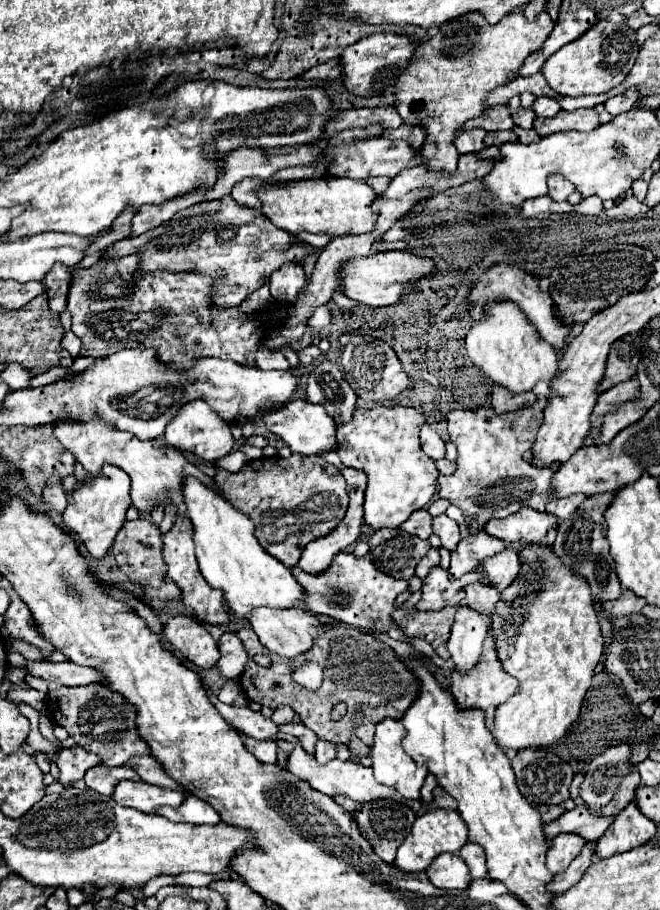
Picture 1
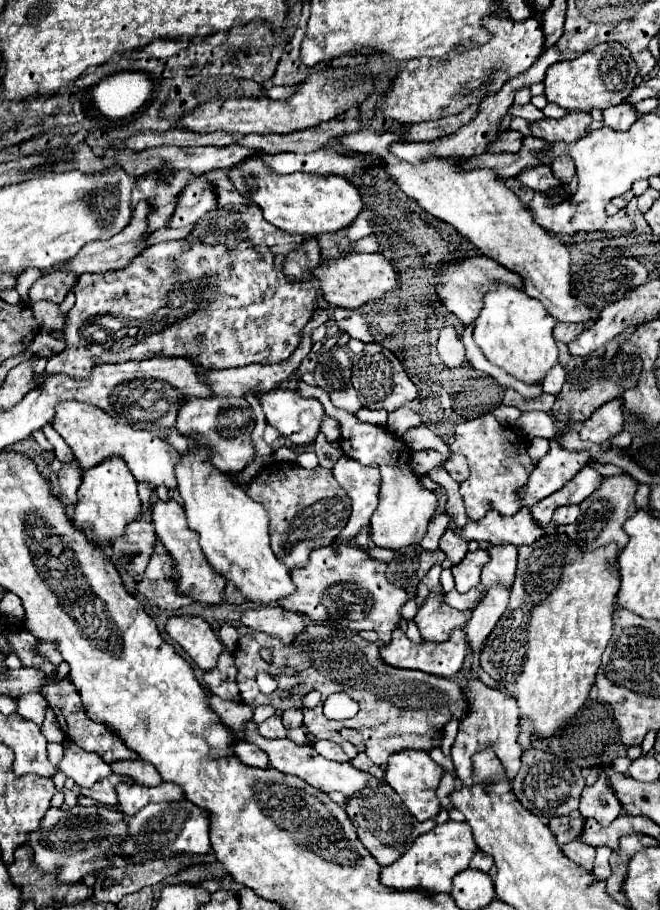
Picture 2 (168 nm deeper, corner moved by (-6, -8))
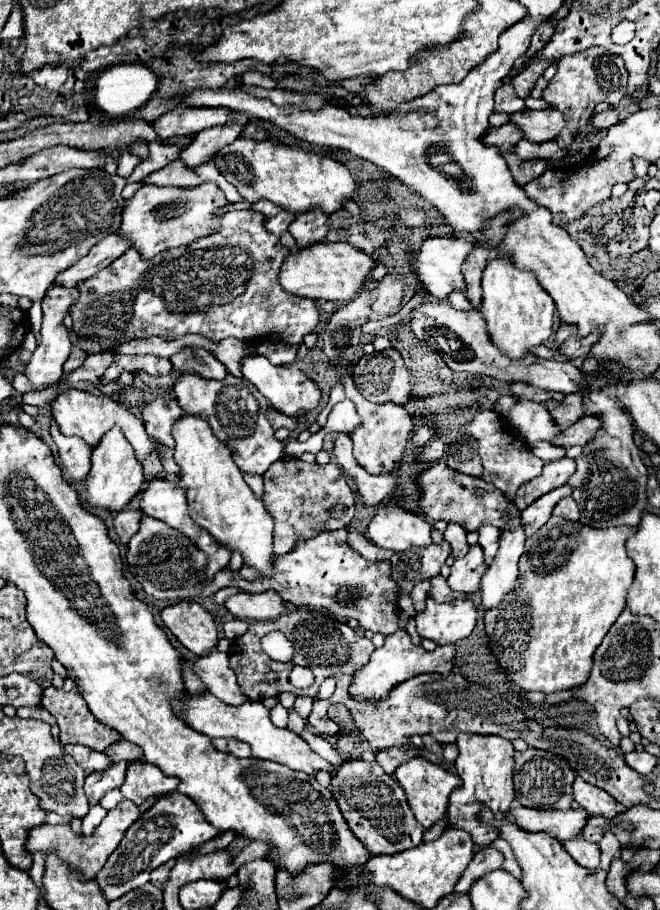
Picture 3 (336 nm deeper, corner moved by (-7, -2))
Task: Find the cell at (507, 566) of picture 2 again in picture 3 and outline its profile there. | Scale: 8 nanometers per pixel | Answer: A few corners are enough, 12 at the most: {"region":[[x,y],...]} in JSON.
{"region":[[493,525],[479,529],[479,545],[485,563],[491,565],[501,529]]}

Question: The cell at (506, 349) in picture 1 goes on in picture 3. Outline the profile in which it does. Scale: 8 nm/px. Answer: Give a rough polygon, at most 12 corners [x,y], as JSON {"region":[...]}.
{"region":[[509,255],[483,271],[493,343],[511,359],[553,335],[555,303]]}

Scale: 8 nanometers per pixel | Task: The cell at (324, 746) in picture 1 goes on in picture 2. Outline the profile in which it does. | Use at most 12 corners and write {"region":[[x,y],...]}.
{"region":[[316,741],[314,747],[322,757],[348,761],[336,743]]}

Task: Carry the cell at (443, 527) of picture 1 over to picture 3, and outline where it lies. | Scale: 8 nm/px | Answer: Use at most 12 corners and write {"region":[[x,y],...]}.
{"region":[[449,523],[445,541],[453,547],[453,557],[463,557],[469,551],[467,531]]}

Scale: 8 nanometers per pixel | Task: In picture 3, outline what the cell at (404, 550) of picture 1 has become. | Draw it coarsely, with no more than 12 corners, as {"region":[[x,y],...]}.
{"region":[[451,545],[411,547],[391,557],[395,583],[415,583],[439,575]]}

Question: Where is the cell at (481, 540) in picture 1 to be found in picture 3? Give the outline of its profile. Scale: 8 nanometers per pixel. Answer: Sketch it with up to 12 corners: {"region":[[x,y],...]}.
{"region":[[473,545],[455,559],[449,587],[477,593],[487,565],[483,549]]}

